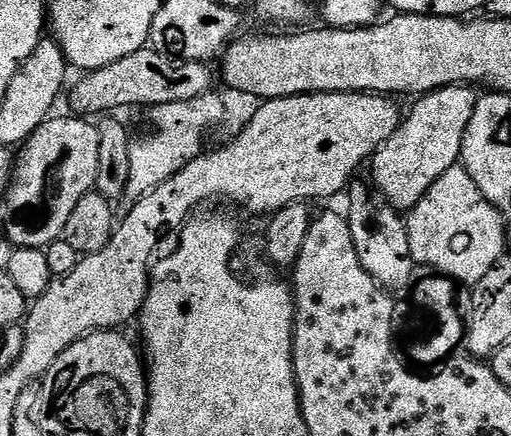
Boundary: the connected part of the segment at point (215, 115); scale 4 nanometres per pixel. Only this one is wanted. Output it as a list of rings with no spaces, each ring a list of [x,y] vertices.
[[[210,91],[181,103],[163,103],[148,110],[153,130],[131,144],[131,175],[124,195],[126,202],[138,201],[143,195],[159,187],[167,179],[177,176],[187,163],[198,160],[203,152],[201,140],[225,117],[225,101]]]

